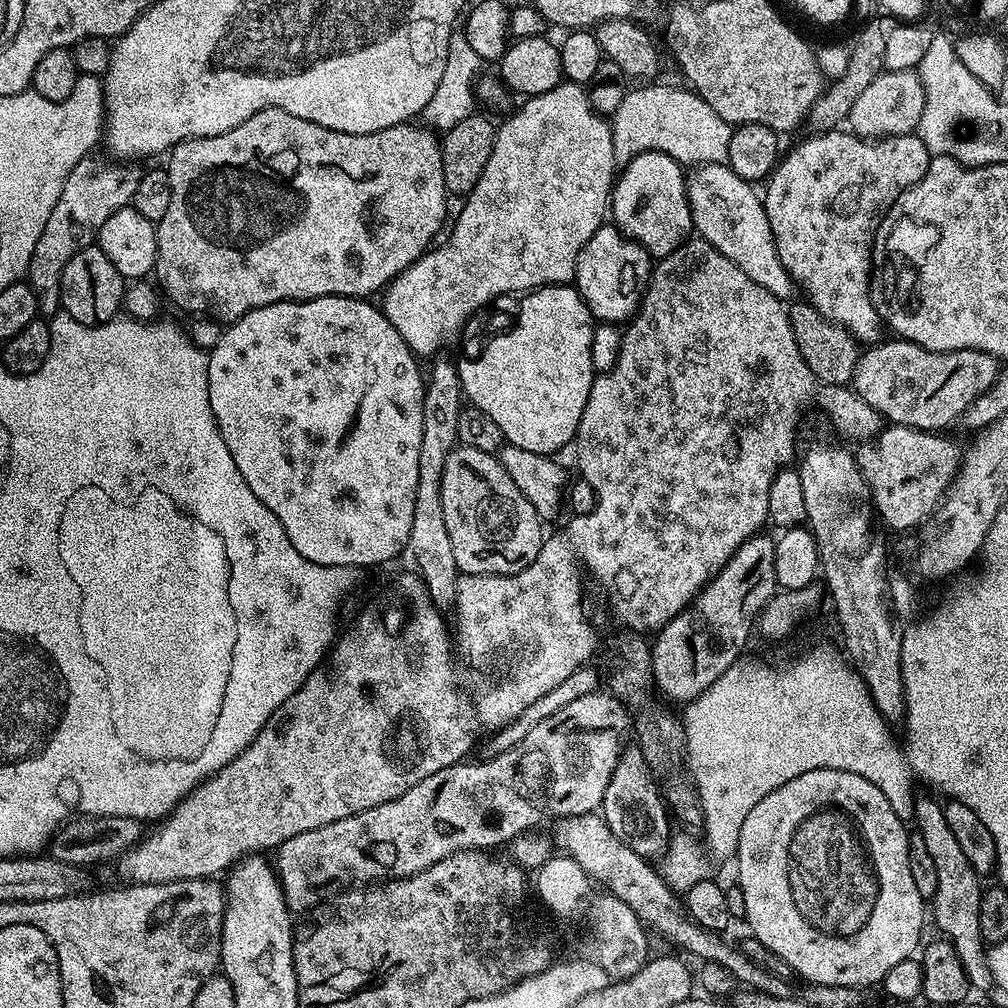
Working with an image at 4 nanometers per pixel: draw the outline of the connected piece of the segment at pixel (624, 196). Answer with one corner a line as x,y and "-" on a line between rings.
643,152
627,161
612,186
610,216
615,227
642,245
649,257
669,256
693,231
688,181
680,161
665,152

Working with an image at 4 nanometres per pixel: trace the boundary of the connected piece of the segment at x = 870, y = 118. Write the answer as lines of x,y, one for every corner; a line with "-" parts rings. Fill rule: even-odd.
884,70
855,99
854,106
850,107
846,124
856,135
865,138
906,136
919,129
922,106
926,106
926,94
920,81
919,71

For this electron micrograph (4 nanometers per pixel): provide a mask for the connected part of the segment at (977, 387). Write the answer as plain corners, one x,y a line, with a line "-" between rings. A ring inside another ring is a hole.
891,339
863,349
851,387
892,424
905,424
923,432
948,430
944,428
955,425
983,392
996,385
1002,373
1001,361
982,350
935,352
909,340

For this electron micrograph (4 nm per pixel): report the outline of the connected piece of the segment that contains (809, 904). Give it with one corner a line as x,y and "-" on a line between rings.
833,768
810,770
786,782
786,786
778,786
778,790
766,794
766,798
762,798
762,802
758,802
758,806
754,806
750,814
746,814
746,822
742,822
742,834
738,834
734,857
740,875
738,886
742,890
742,898
746,898
743,919
748,920
752,927
751,935
762,942
762,946
774,950
774,954
782,958
782,962
789,964
801,981
826,986
850,986
861,990
867,989
867,984
879,985
895,964
909,959
921,947
920,931
924,928
924,916
926,920
926,902
918,894
918,886
914,886
914,877
910,874
909,829
904,828
904,824
902,817
894,814
886,794
882,794
878,786
853,772

